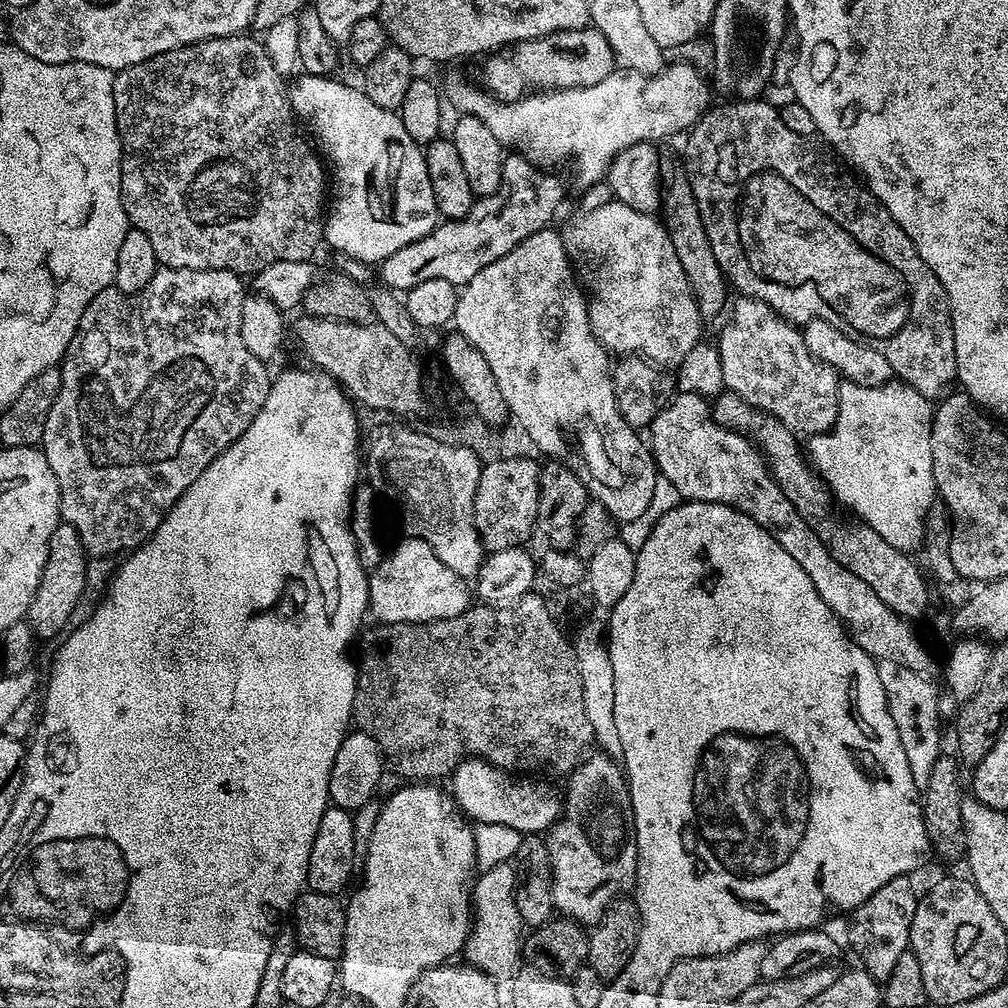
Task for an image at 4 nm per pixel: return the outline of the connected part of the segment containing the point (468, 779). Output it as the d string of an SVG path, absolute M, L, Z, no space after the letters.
M469 758L450 777L450 795L459 811L476 824L510 826L522 834L544 834L560 819L562 796L540 778L517 778L490 762Z

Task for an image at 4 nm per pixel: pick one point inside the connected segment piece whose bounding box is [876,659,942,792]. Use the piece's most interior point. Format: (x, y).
(912, 700)

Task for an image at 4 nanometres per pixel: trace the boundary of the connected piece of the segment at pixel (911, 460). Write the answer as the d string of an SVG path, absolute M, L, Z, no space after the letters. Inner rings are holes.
M843 381L840 386L839 394L839 412L838 418L832 430L819 436L811 437L806 444L806 452L810 457L810 463L813 468L819 472L824 483L828 486L828 491L832 493L833 499L840 505L844 504L861 523L869 525L876 533L890 542L892 546L903 552L913 551L919 543L923 543L927 519L933 509L932 502L936 500L937 491L934 482L933 472L933 444L932 444L932 415L934 413L933 401L925 399L918 390L914 390L909 384L903 382L889 382L880 384L878 387L862 386L852 381Z

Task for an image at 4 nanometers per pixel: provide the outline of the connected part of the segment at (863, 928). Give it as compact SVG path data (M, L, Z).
M895 876L886 882L862 906L852 909L848 920L848 944L856 951L859 967L870 973L878 982L890 978L898 958L909 951L910 922L914 922L914 910L918 892L912 889L911 879L908 876Z

